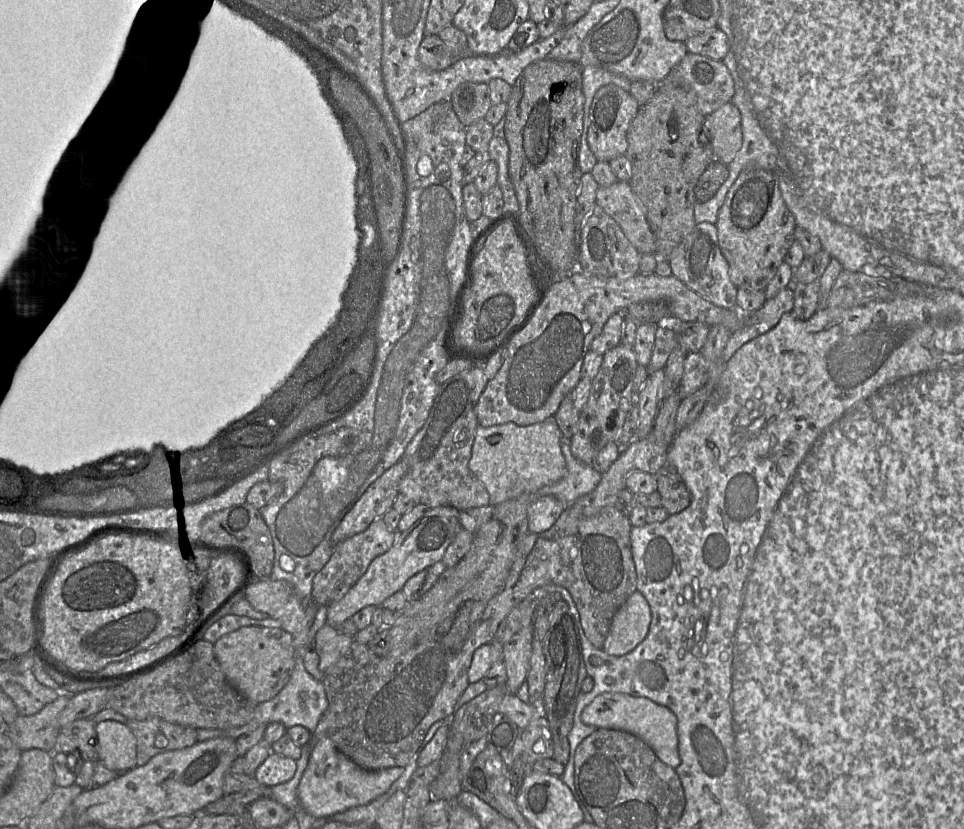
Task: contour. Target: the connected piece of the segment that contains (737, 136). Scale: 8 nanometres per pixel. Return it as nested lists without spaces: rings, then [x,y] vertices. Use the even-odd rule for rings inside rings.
[[[728,102],[705,116],[703,131],[712,144],[714,158],[728,166],[742,146],[738,108]]]

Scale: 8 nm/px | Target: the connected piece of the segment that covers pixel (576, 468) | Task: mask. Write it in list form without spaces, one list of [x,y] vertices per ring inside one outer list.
[[[562,436],[561,449],[567,474],[558,482],[542,487],[537,496],[553,496],[562,502],[565,509],[572,506],[581,496],[592,492],[601,481],[602,474],[573,455],[570,439]]]

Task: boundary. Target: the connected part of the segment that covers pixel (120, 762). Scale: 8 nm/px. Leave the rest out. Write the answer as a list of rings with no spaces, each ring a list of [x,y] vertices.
[[[104,720],[96,723],[95,729],[98,762],[107,769],[120,773],[137,767],[136,738],[126,725]]]

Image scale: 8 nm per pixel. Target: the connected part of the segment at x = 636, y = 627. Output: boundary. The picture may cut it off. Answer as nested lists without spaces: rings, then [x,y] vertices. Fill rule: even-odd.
[[[637,590],[615,613],[602,650],[613,656],[628,654],[646,638],[651,621],[650,605]]]

